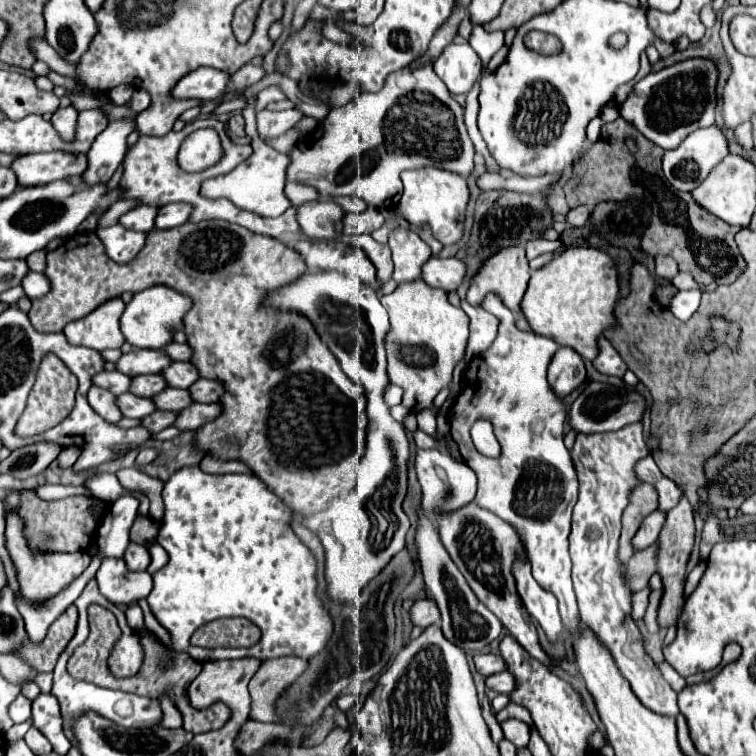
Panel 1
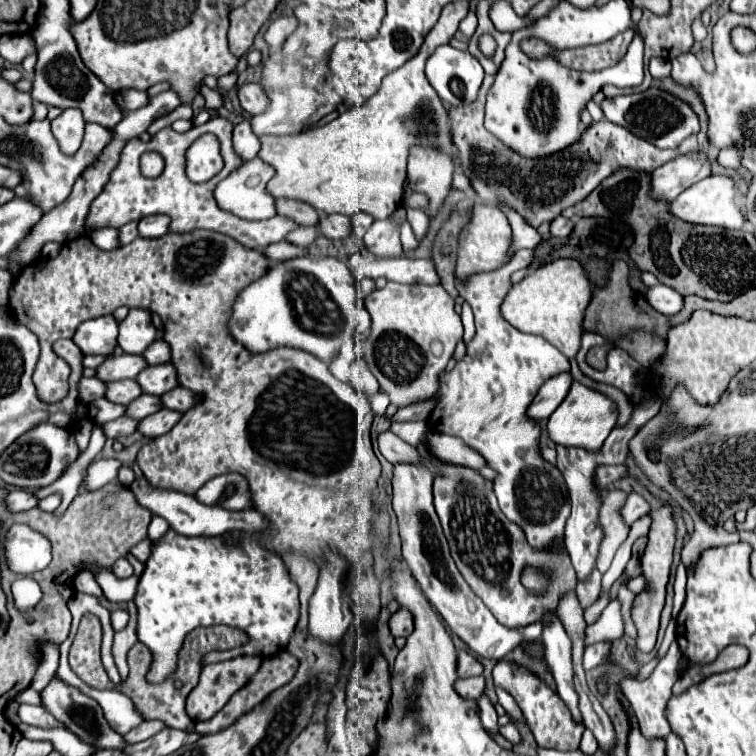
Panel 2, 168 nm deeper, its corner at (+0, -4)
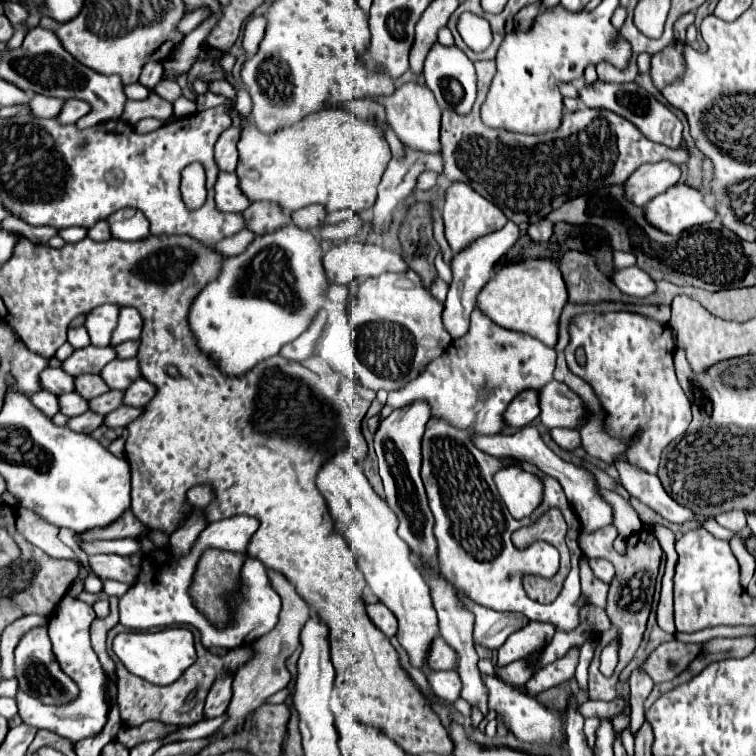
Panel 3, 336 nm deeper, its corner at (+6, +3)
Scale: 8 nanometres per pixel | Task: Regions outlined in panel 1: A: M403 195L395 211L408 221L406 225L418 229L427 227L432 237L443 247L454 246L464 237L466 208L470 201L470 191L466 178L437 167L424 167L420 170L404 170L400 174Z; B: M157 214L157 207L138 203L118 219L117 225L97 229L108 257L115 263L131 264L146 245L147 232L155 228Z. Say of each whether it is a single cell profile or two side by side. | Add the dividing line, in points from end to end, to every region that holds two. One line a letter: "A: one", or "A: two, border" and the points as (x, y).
A: one
B: two, border (118, 224), (132, 230), (146, 232)

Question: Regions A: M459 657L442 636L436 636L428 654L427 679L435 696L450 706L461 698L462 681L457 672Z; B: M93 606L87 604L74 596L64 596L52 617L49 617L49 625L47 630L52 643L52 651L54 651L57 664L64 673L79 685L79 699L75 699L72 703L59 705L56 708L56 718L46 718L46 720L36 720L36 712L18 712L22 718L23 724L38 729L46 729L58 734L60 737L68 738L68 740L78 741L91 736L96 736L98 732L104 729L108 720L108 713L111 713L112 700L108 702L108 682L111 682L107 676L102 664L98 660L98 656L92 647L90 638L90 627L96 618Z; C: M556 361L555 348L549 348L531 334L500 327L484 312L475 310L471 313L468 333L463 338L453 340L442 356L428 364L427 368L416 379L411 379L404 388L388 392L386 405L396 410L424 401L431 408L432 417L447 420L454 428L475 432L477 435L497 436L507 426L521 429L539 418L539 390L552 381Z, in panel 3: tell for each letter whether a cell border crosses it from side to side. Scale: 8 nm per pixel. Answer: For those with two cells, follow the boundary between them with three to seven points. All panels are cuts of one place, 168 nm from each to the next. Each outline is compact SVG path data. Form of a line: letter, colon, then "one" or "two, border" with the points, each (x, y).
A: two, border (456, 670), (430, 670), (428, 672)
B: one
C: two, border (538, 391), (533, 388), (523, 389), (509, 403), (503, 412), (503, 419), (507, 425)

